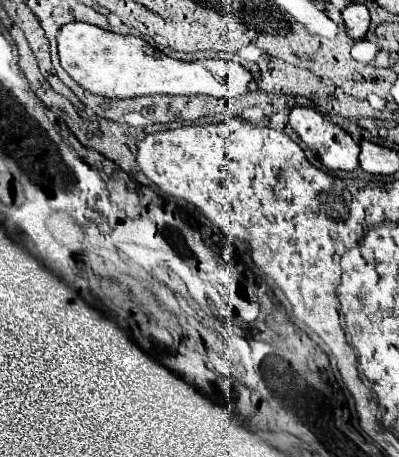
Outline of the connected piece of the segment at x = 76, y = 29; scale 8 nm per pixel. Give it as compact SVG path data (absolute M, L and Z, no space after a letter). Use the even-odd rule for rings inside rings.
M71 22L57 34L57 50L61 68L91 94L107 98L133 98L147 94L183 94L183 96L213 96L237 98L251 90L253 74L231 60L175 60L137 36L123 36L103 30L93 24Z

